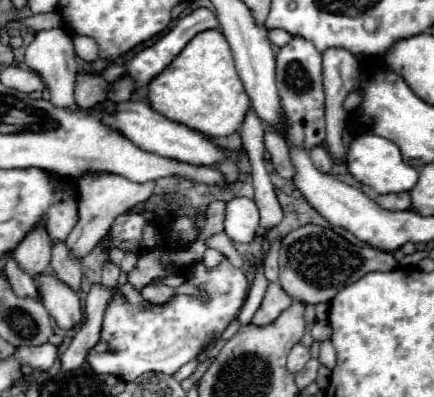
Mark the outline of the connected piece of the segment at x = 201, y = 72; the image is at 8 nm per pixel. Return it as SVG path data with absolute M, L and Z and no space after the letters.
M206 30L194 36L186 48L148 84L150 106L164 118L184 124L210 138L236 132L250 108L250 98L234 68L230 46L220 30Z

